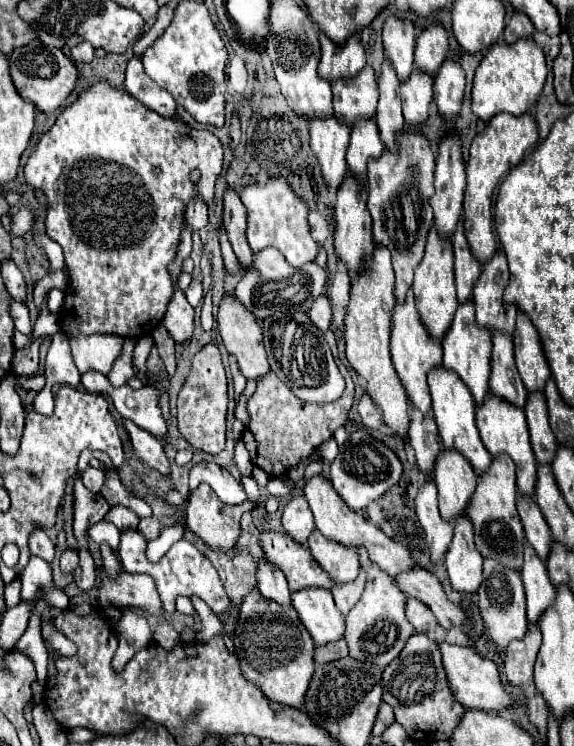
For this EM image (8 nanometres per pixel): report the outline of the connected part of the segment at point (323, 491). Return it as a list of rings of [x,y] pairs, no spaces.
[[[315,475],[313,479],[307,481],[305,489],[303,489],[303,495],[313,511],[313,519],[315,519],[315,529],[325,535],[329,541],[335,541],[335,543],[341,543],[345,547],[357,547],[357,549],[365,549],[367,551],[367,557],[371,563],[375,563],[381,571],[385,571],[387,575],[395,577],[397,573],[405,571],[405,569],[411,569],[415,567],[417,563],[411,559],[409,551],[395,543],[393,539],[389,539],[377,525],[369,523],[363,513],[355,513],[355,511],[349,511],[345,507],[345,503],[341,503],[341,497],[329,487],[329,479],[321,477],[321,475]]]

